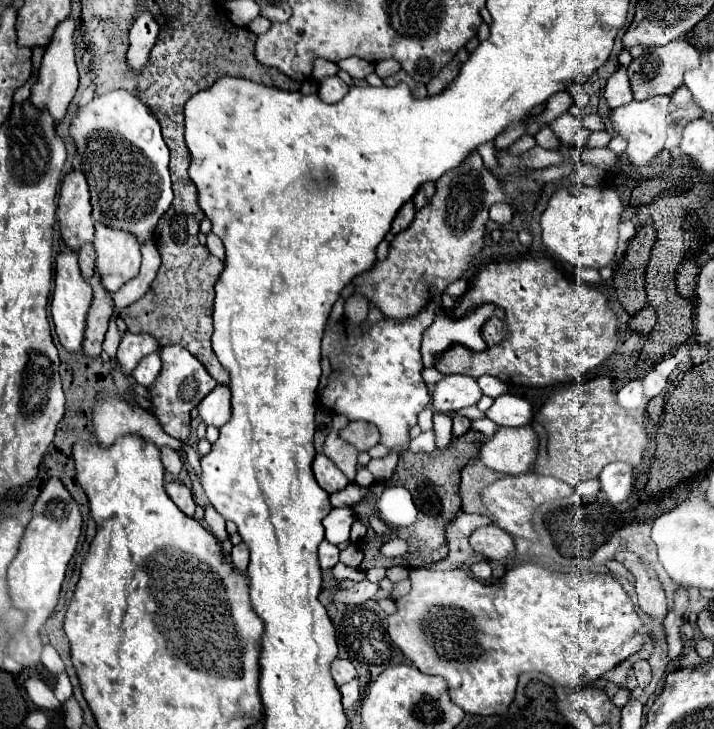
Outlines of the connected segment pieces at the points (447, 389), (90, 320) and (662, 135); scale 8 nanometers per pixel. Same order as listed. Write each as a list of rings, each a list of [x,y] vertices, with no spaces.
[[[445,375],[435,383],[431,409],[439,413],[455,413],[463,407],[475,405],[481,395],[477,379],[469,375]]]
[[[97,275],[91,277],[91,287],[93,287],[93,305],[87,315],[87,333],[85,333],[83,349],[87,355],[93,357],[101,353],[101,343],[107,333],[107,325],[109,325],[115,305],[113,305],[111,293],[103,287]]]
[[[657,95],[645,101],[631,101],[629,105],[617,107],[611,111],[611,121],[613,121],[613,129],[623,135],[625,139],[629,139],[627,145],[627,157],[635,167],[643,167],[647,165],[657,153],[663,151],[667,133],[665,133],[665,115],[667,115],[667,105],[669,105],[671,97],[665,95]]]

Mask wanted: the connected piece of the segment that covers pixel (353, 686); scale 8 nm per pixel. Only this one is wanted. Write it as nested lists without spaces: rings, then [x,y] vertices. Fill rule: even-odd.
[[[357,679],[341,685],[339,691],[341,691],[341,695],[343,695],[343,707],[345,707],[345,709],[353,707],[353,705],[359,701],[359,683],[357,683]]]

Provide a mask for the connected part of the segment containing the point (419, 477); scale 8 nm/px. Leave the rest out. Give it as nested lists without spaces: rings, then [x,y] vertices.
[[[467,431],[465,435],[455,437],[449,443],[449,447],[445,447],[445,449],[435,449],[433,453],[427,453],[427,455],[425,453],[417,455],[411,451],[405,451],[403,455],[399,455],[399,463],[395,467],[395,475],[391,479],[391,485],[405,487],[411,493],[413,503],[419,511],[415,525],[411,525],[409,529],[403,529],[401,539],[405,539],[409,543],[409,551],[399,559],[387,559],[377,549],[369,549],[371,547],[367,543],[369,539],[363,539],[359,545],[361,551],[365,553],[365,559],[361,563],[363,571],[369,571],[371,567],[393,567],[393,565],[415,569],[415,567],[425,567],[429,563],[437,563],[447,557],[445,527],[461,511],[459,471],[467,465],[469,459],[477,457],[477,449],[479,449],[479,445],[483,445],[483,441],[485,441],[485,435],[481,435],[477,431]]]

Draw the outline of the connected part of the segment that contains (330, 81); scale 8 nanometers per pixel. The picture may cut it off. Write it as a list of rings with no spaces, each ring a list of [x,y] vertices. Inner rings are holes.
[[[337,75],[325,77],[325,79],[319,81],[319,97],[321,97],[325,103],[337,103],[347,91],[349,91],[347,83],[343,83]]]

